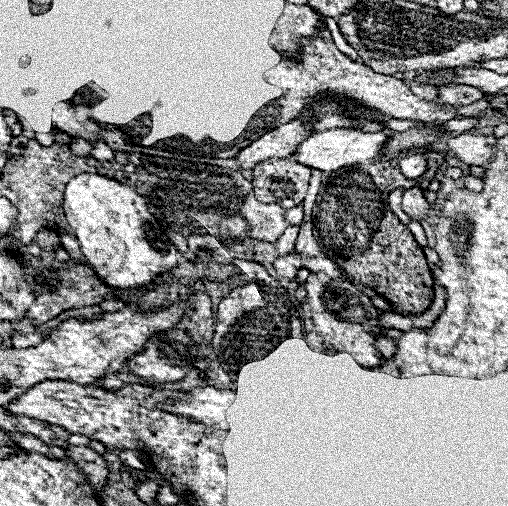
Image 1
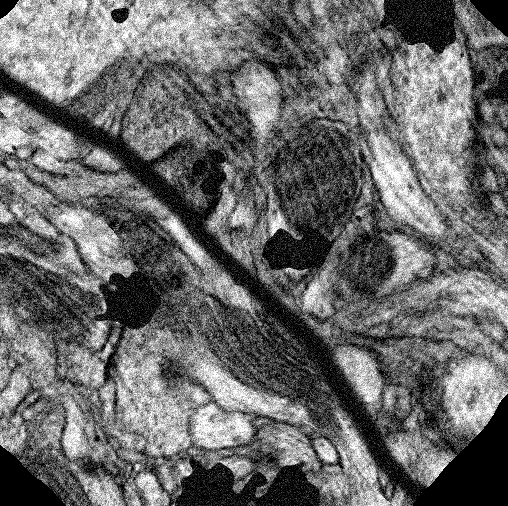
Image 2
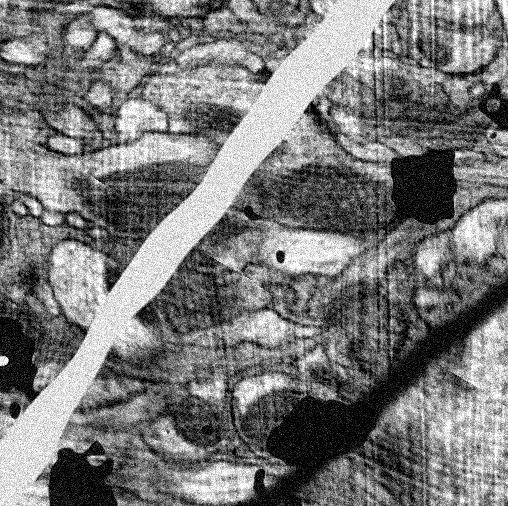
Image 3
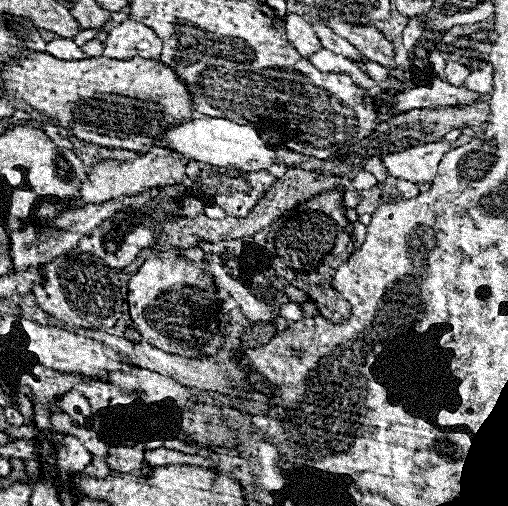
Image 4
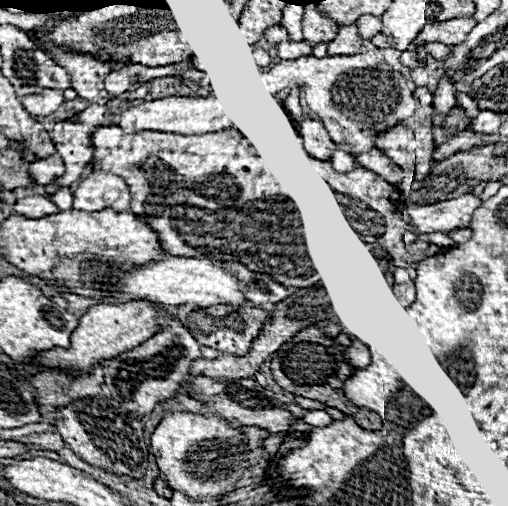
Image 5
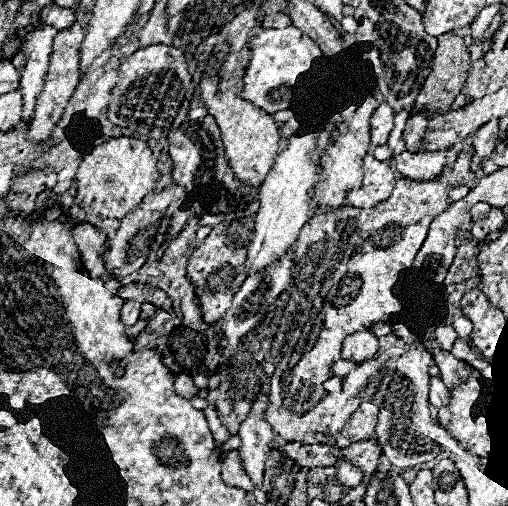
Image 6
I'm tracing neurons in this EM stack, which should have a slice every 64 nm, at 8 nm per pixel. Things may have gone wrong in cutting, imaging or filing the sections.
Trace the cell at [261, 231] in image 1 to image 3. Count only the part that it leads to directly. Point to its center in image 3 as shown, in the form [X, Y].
[265, 328]

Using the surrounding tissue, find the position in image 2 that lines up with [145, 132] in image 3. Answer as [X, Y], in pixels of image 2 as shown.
[230, 413]

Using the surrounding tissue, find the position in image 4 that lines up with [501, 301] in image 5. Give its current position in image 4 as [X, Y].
[448, 255]

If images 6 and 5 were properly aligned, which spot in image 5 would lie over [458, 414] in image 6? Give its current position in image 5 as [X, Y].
[355, 19]

